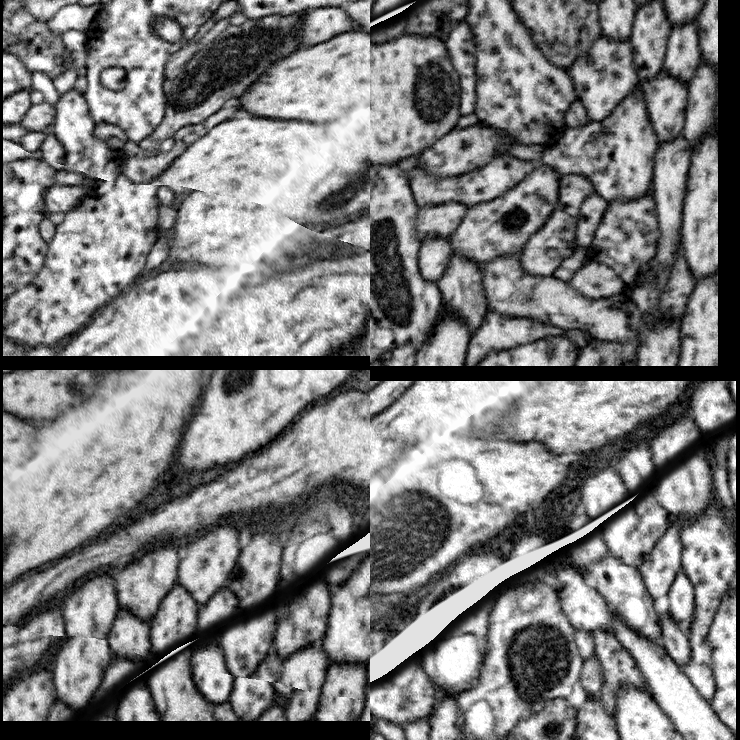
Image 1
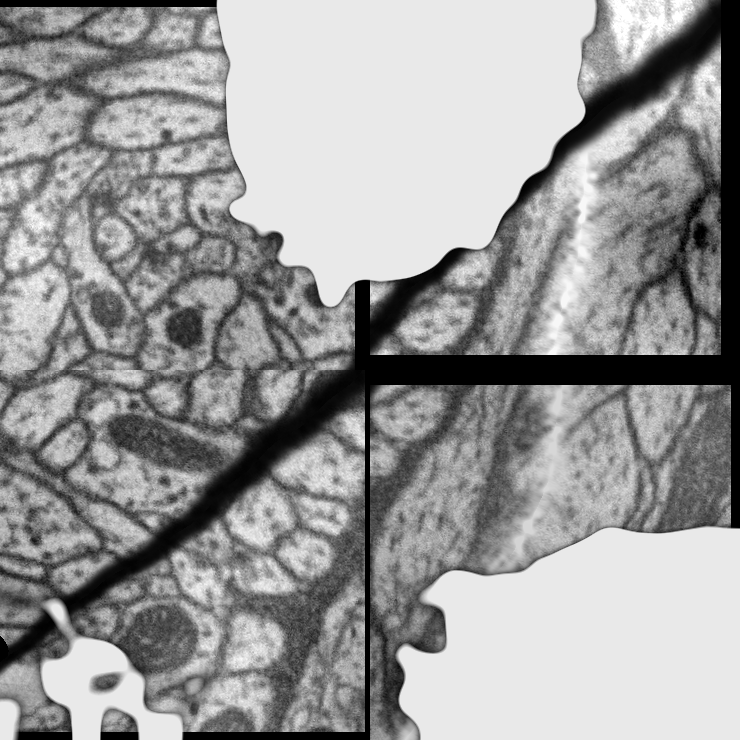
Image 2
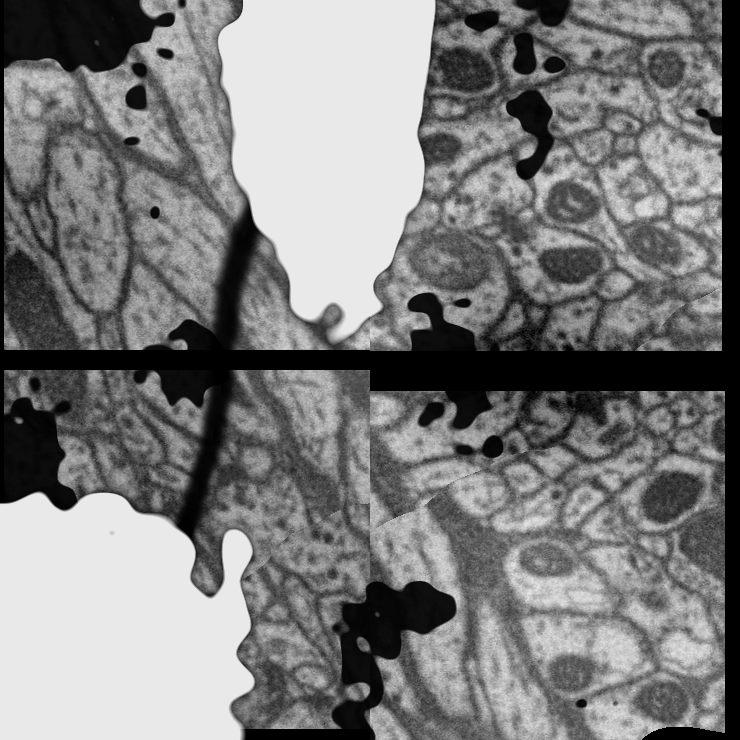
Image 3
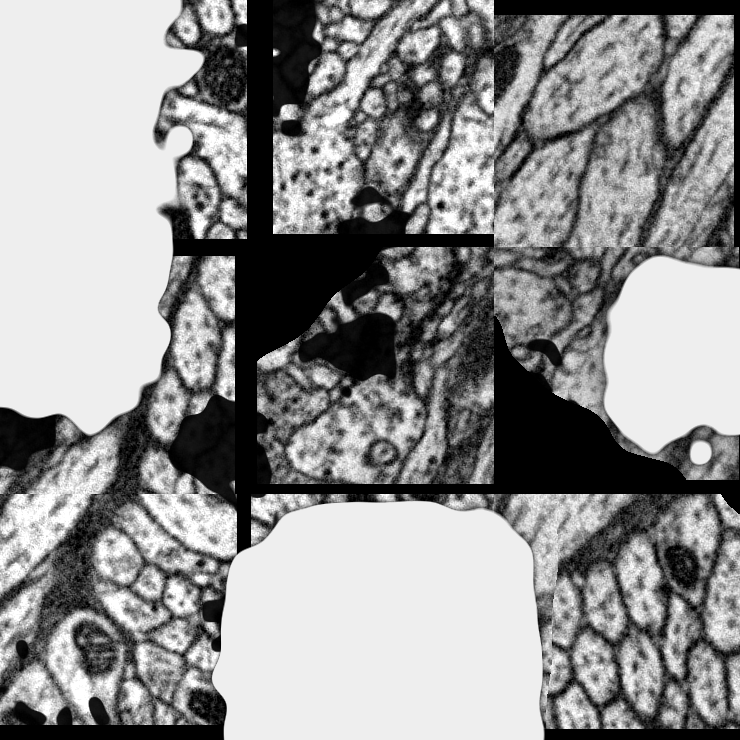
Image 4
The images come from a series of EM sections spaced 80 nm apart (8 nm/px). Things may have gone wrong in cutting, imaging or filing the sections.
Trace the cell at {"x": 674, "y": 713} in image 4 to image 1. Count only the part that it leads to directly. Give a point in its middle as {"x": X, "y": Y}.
{"x": 303, "y": 704}

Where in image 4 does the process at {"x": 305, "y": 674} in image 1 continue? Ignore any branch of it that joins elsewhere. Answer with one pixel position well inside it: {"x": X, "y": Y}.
{"x": 706, "y": 673}

